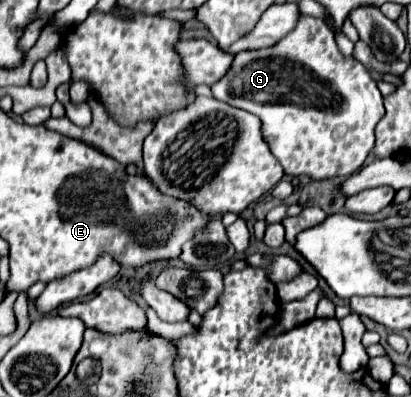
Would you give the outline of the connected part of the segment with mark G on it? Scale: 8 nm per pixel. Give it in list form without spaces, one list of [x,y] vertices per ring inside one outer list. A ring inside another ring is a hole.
[[[300,16],[296,28],[292,32],[288,32],[278,44],[270,46],[270,48],[258,48],[256,52],[240,52],[236,58],[234,58],[234,64],[232,68],[228,70],[228,74],[212,84],[212,94],[216,100],[222,100],[230,106],[236,106],[236,108],[242,108],[242,110],[248,110],[252,114],[256,114],[260,120],[262,120],[262,136],[264,140],[268,142],[272,154],[278,158],[278,162],[282,164],[284,172],[288,176],[310,176],[314,180],[324,180],[324,178],[334,178],[334,176],[350,176],[354,174],[368,158],[372,146],[374,146],[374,126],[380,122],[380,118],[384,116],[384,98],[377,87],[376,82],[372,80],[372,76],[364,70],[364,66],[360,62],[356,62],[354,58],[350,56],[344,56],[336,42],[334,42],[334,32],[324,24],[324,20],[320,18],[314,18],[314,16]]]

